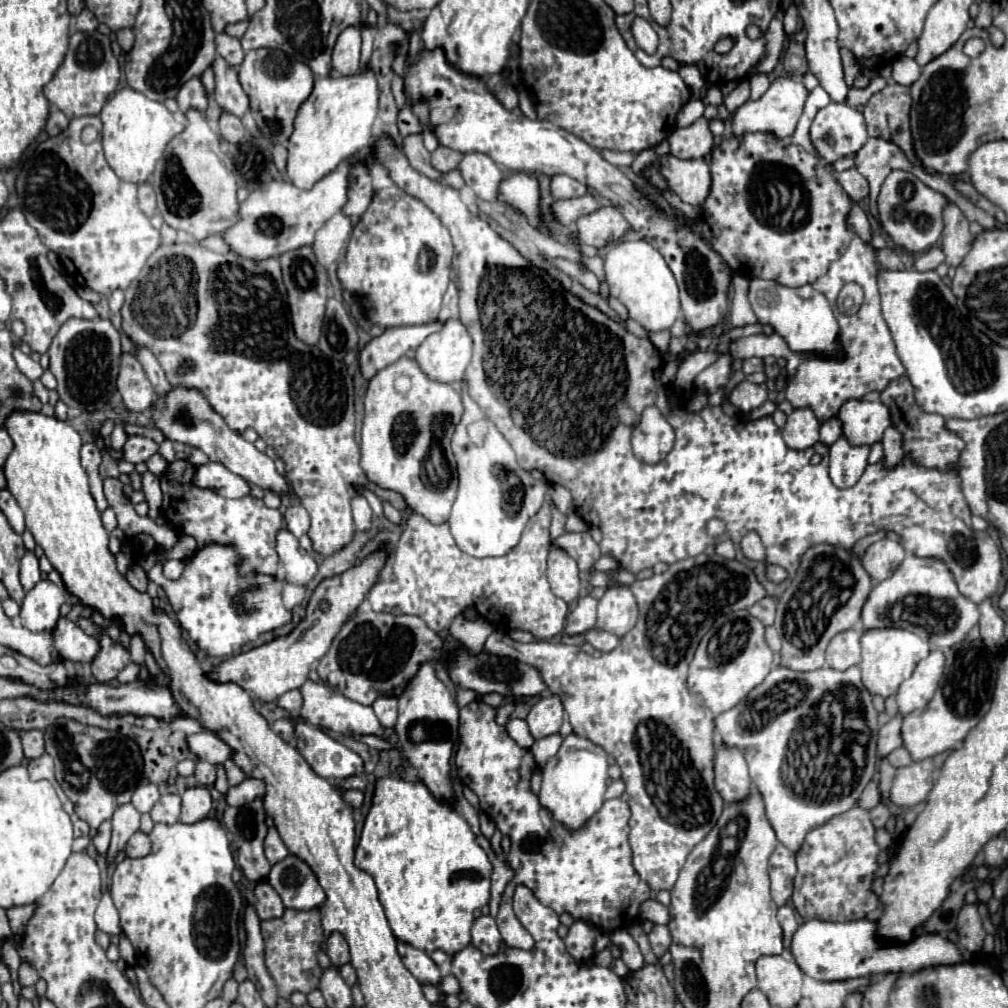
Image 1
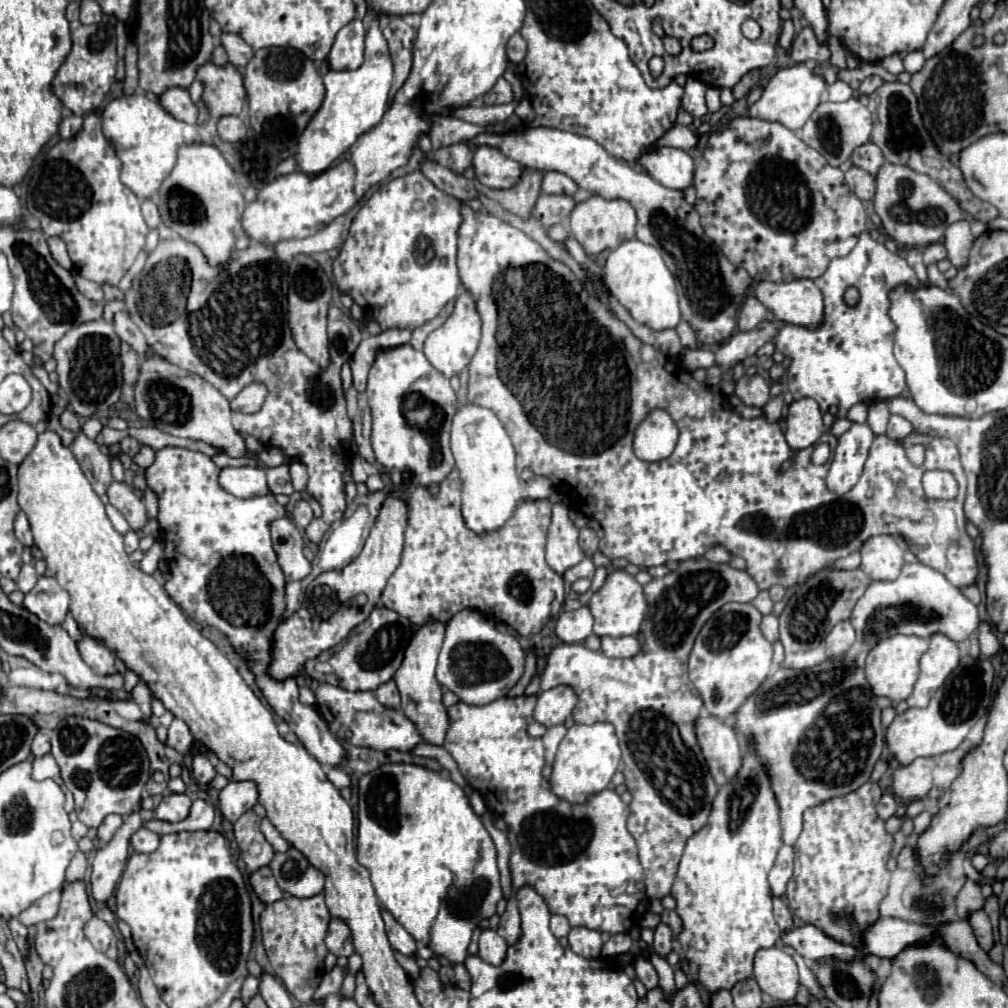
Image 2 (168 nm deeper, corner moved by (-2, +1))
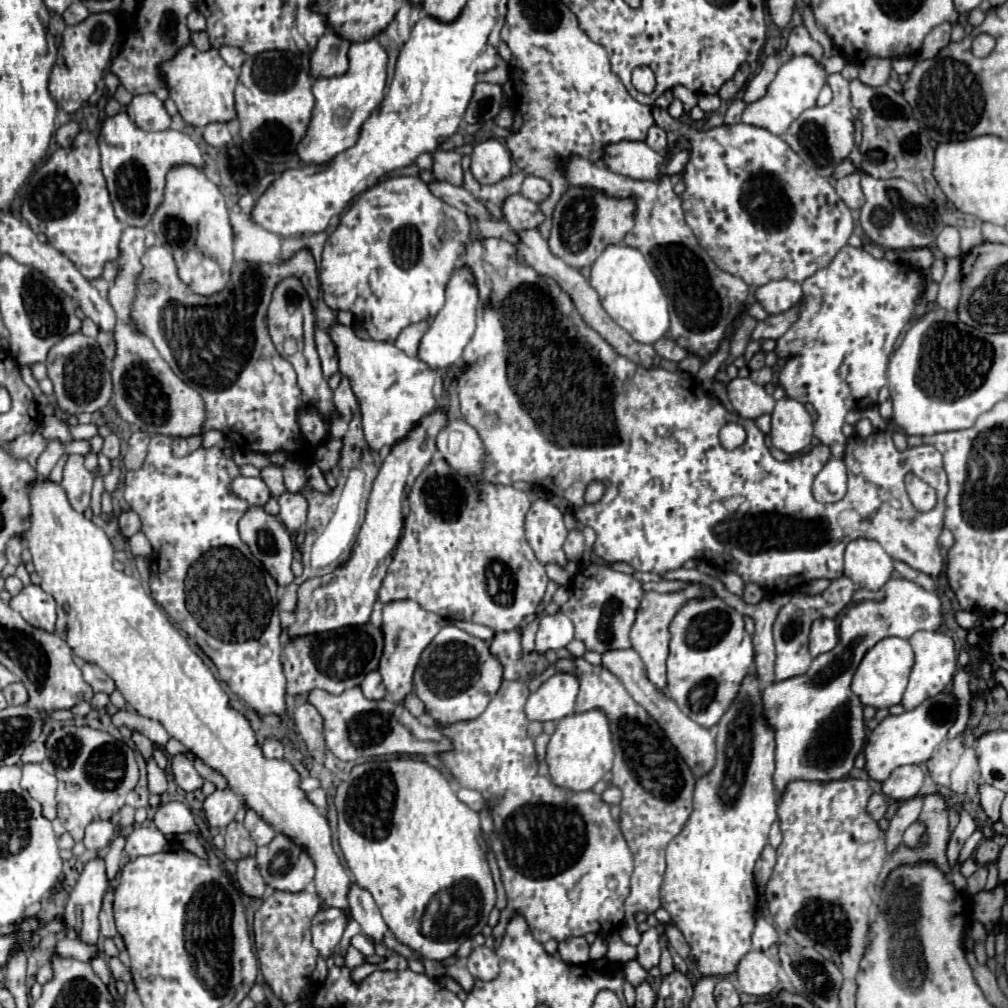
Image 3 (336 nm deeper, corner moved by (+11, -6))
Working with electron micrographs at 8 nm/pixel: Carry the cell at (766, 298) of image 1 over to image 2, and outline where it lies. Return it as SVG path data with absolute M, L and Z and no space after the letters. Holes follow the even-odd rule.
M811 279L791 283L761 281L755 285L753 295L775 313L783 323L797 327L819 327L823 319L823 295Z

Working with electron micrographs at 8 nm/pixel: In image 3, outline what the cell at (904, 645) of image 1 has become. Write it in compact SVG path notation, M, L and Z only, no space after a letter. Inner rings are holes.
M884 638L872 650L868 650L868 654L862 658L862 662L852 678L852 692L860 698L860 702L864 706L890 708L890 706L898 704L904 696L912 662L914 662L914 654L912 654L908 640Z

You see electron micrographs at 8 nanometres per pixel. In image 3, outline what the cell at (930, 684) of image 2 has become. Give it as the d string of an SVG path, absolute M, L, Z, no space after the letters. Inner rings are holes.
M916 632L912 638L908 638L912 650L914 650L914 656L916 656L916 662L912 666L912 672L910 672L910 682L908 682L908 688L904 692L904 698L902 698L902 704L906 710L912 710L916 706L920 706L926 698L932 698L936 694L940 694L954 678L956 674L956 646L954 646L954 640L948 636L948 634L942 634L942 632Z

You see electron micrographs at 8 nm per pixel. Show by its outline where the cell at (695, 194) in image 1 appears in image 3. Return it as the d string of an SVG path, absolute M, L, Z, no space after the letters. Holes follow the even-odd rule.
M624 140L604 146L604 162L606 168L616 174L636 180L656 180L660 178L658 166L664 162L664 156L648 148L644 142Z

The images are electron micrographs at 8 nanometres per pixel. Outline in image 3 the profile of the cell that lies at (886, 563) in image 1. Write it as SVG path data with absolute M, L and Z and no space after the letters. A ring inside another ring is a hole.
M856 538L844 550L844 576L860 588L880 590L890 580L892 570L894 560L874 540Z

